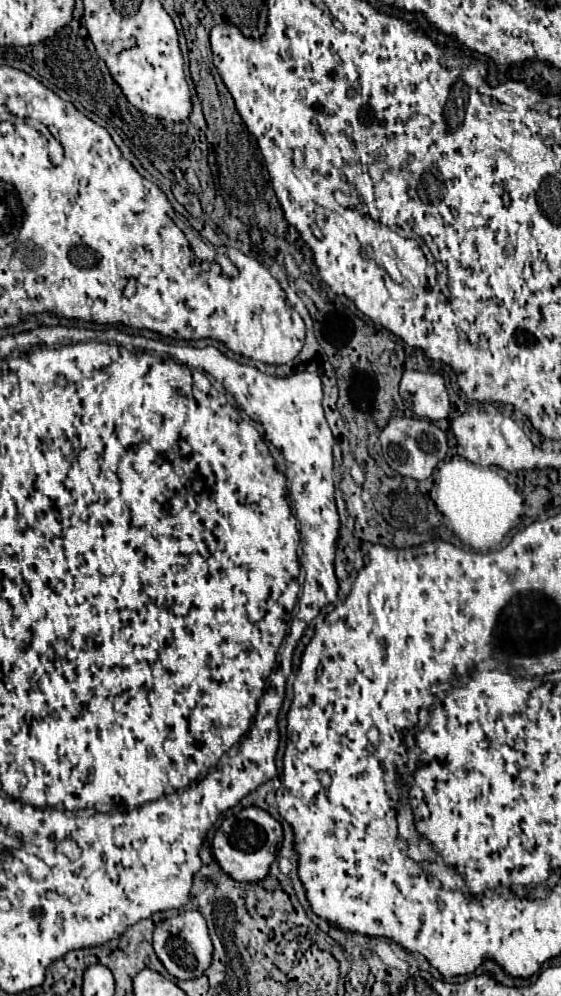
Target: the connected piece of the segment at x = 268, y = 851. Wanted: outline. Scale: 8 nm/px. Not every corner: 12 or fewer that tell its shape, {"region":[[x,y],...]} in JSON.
{"region":[[250,806],[222,822],[212,850],[238,882],[268,874],[282,824]]}

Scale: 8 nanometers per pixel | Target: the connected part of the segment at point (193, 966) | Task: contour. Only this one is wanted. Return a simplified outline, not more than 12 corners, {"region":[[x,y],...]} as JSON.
{"region":[[202,914],[160,922],[154,952],[170,976],[200,978],[214,946]]}

